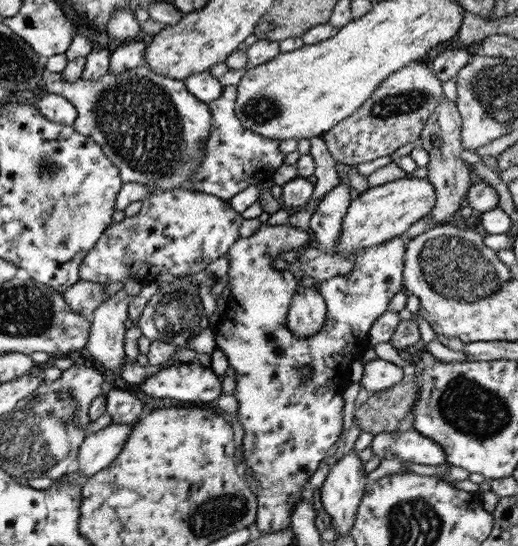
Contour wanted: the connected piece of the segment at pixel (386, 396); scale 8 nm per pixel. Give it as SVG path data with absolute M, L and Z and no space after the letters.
M398 350L403 358L403 378L399 383L383 391L370 392L370 396L363 404L355 408L354 421L361 432L391 433L399 429L399 423L411 411L418 394L417 373L411 362L409 351Z

